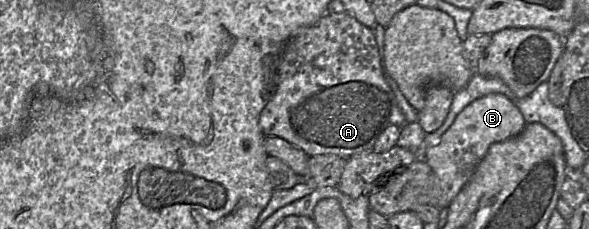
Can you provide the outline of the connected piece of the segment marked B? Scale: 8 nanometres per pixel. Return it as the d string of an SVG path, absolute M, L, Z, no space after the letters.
M502 93L484 96L463 109L441 141L423 154L423 159L433 170L440 185L439 209L448 208L493 143L518 136L526 124L515 99Z

